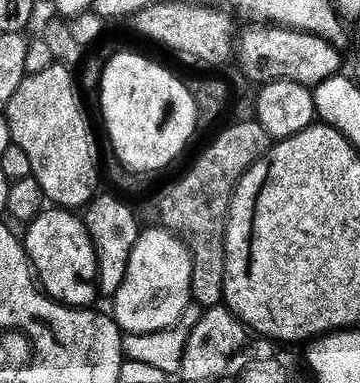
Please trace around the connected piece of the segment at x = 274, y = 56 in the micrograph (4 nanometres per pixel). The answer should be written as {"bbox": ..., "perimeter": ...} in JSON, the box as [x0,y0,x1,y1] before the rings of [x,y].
{"bbox":[239,28,341,88],"perimeter":[[[271,28],[275,30],[249,30],[239,38],[239,58],[250,70],[257,74],[263,69],[270,79],[282,78],[295,84],[316,88],[327,80],[338,77],[341,70],[341,54],[338,47],[315,32],[294,28]]]}

